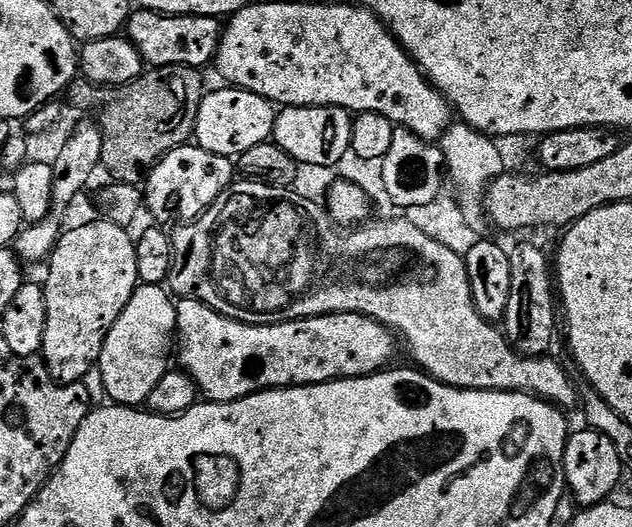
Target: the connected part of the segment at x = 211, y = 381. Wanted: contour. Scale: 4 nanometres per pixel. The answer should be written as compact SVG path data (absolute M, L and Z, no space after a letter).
M182 299L177 307L177 330L176 343L179 345L179 354L181 350L180 367L189 373L191 379L197 383L198 393L206 401L222 404L223 402L231 402L239 398L247 398L256 392L267 392L270 388L302 388L308 384L326 384L328 380L353 380L356 376L371 376L375 372L388 369L390 367L389 359L397 352L397 344L399 348L399 340L394 333L389 331L385 324L380 324L378 320L367 318L363 314L355 314L354 312L340 312L339 314L327 314L326 316L312 316L306 320L292 320L291 322L283 322L282 324L244 324L238 320L227 318L223 314L219 314L215 309L209 308L203 302L198 300Z

